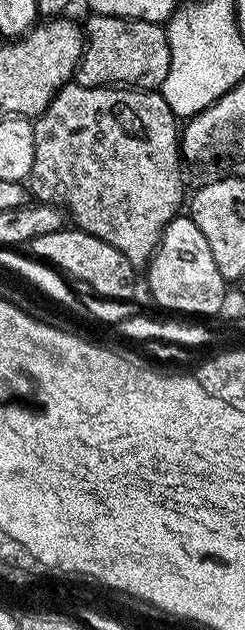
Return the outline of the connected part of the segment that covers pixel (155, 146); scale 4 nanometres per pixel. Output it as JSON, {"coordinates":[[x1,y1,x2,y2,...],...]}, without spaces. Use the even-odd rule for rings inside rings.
{"coordinates":[[73,80,68,83,68,85,63,86,62,89,58,93,52,97,50,100,50,104,42,111,42,113,32,122,33,128,33,166,30,175,26,179,27,189,30,191,31,197,35,199,37,203,49,203,53,206,61,207,66,211,67,217,69,219,72,218,74,221,75,229,84,230,86,233,93,234,93,236,97,237,98,240,105,241,106,244,113,245,114,248,124,253,126,259,133,263,136,268,143,267,145,264,151,262,153,254,156,252,156,247,160,244,160,236,164,233,164,230,171,224,173,218,177,217,181,213,180,205,185,205,186,202,186,194,184,198,184,174,180,171,180,162,182,163,182,151,180,149,180,135,182,133,181,127,178,125,178,118,170,110,168,104,166,104,166,100,163,99,161,91,159,89,155,90,137,90,130,86,80,86,78,83]]}

